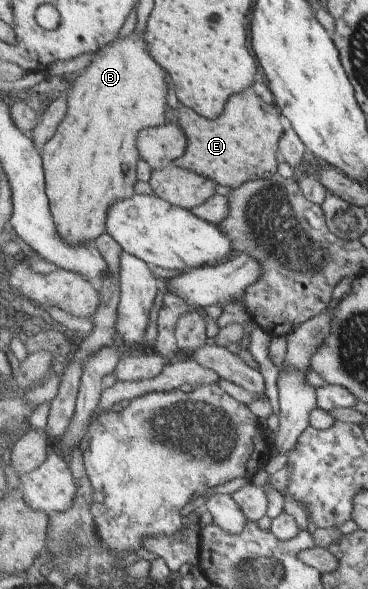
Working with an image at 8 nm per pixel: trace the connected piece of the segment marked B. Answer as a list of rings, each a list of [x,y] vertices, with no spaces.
[[[131,32],[126,38],[118,39],[104,47],[92,58],[69,94],[69,110],[65,122],[59,126],[57,134],[45,144],[43,162],[46,192],[50,208],[58,229],[69,245],[81,245],[89,239],[101,237],[107,231],[106,221],[111,206],[121,198],[136,195],[138,163],[142,154],[138,148],[141,133],[168,122],[169,86],[166,70],[155,60],[146,42],[146,32]]]

